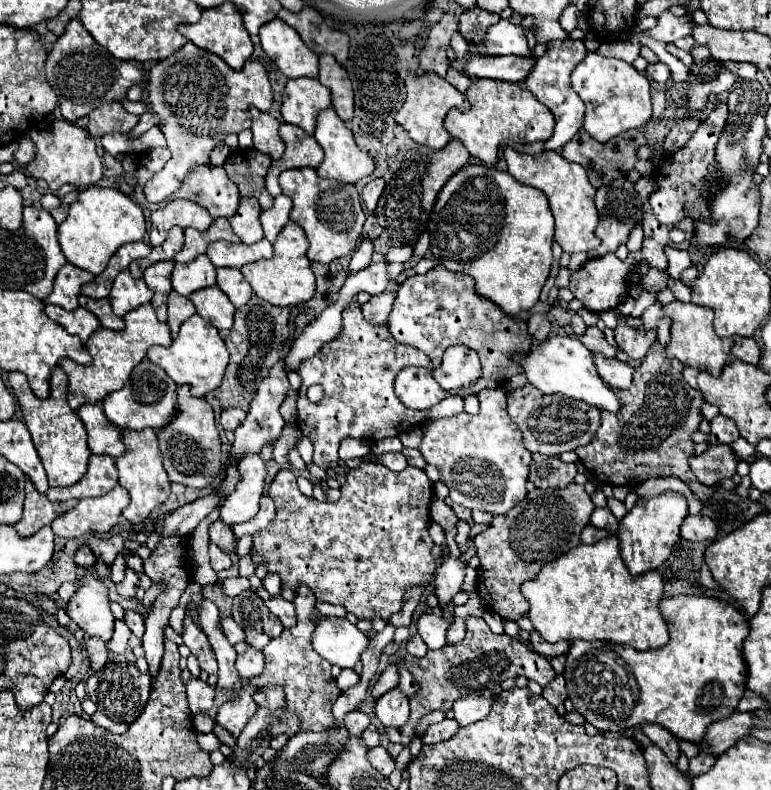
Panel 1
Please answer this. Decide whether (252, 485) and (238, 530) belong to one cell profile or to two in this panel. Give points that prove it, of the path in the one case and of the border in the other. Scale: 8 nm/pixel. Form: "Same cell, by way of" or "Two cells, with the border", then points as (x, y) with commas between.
Two cells, with the border (232, 527), (235, 524), (245, 523), (249, 520), (252, 520), (256, 516), (256, 513), (259, 513), (261, 498), (265, 495)

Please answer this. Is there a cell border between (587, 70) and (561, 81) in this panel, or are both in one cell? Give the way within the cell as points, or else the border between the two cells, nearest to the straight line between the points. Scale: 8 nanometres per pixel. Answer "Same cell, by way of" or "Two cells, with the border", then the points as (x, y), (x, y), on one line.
Two cells, with the border (582, 129), (586, 112), (585, 103), (571, 86), (571, 74), (585, 59), (588, 52)

